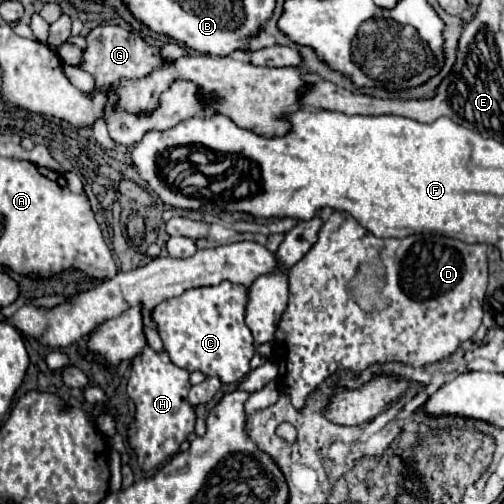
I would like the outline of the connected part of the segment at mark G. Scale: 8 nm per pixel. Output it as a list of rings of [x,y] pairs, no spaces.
[[[99,26],[89,32],[87,42],[89,42],[89,46],[83,54],[85,62],[81,64],[81,68],[95,76],[97,88],[105,88],[111,82],[117,82],[119,78],[141,78],[141,76],[149,74],[155,66],[165,62],[159,56],[159,50],[155,46],[145,44],[137,34],[127,32],[119,26]]]

